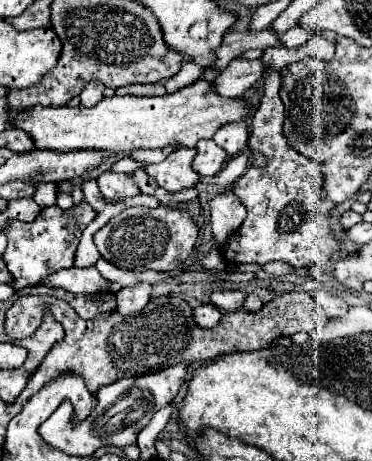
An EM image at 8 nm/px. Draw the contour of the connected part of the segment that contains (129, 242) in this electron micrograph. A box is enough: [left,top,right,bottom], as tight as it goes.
[95,207,199,271]

